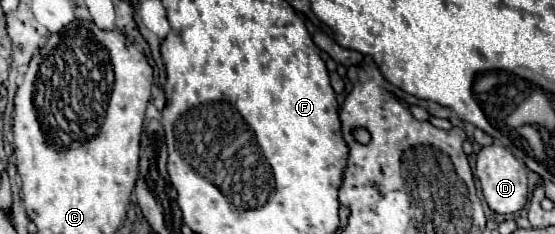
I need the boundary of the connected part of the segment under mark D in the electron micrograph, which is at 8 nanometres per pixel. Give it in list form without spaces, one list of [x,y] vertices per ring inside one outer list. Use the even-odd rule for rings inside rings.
[[[497,144],[483,146],[477,154],[475,172],[479,176],[483,196],[485,196],[487,204],[491,206],[491,210],[495,210],[499,214],[515,214],[525,206],[527,194],[529,194],[529,190],[527,190],[527,168],[525,168],[525,164],[521,164],[513,156],[511,150],[507,150],[505,146],[497,146]]]

